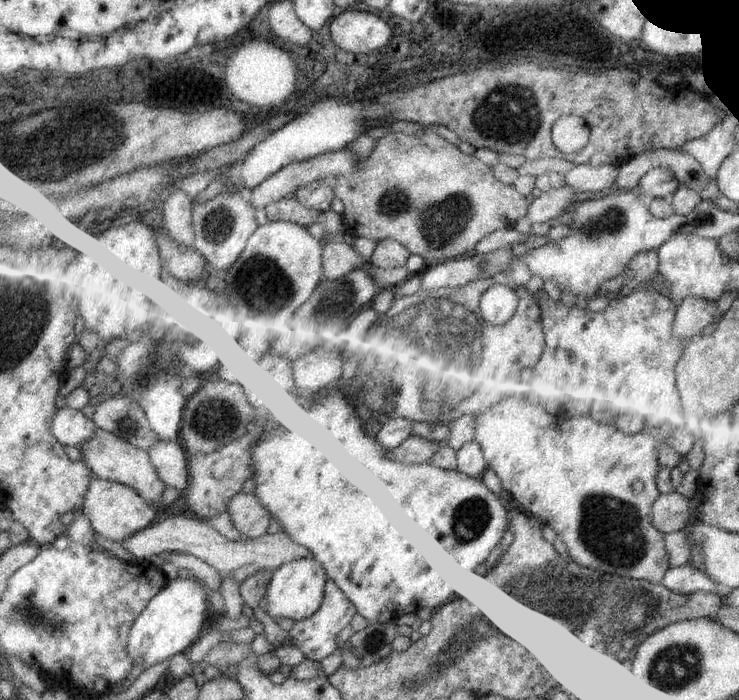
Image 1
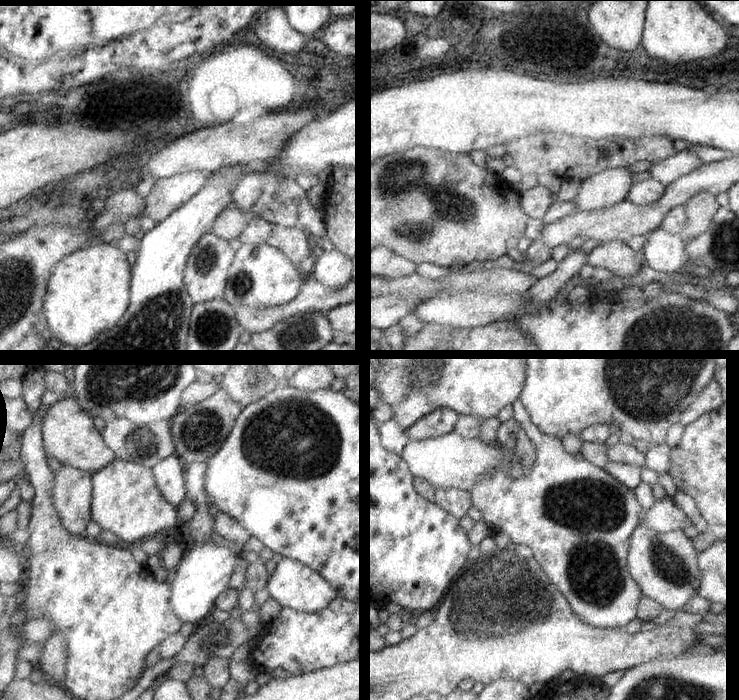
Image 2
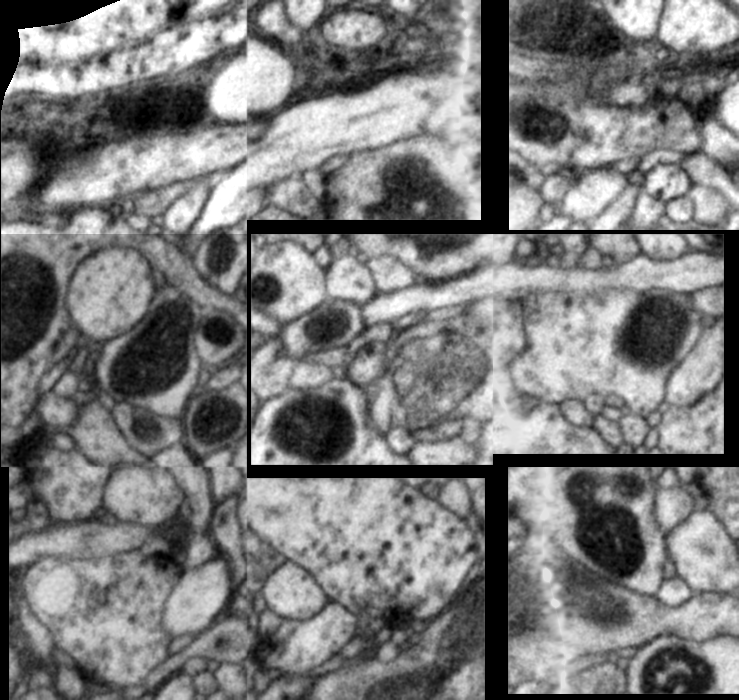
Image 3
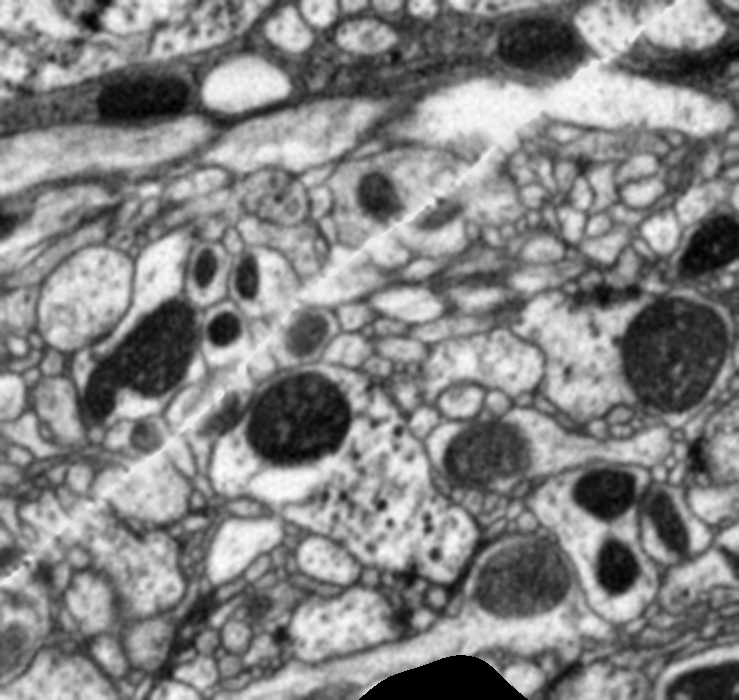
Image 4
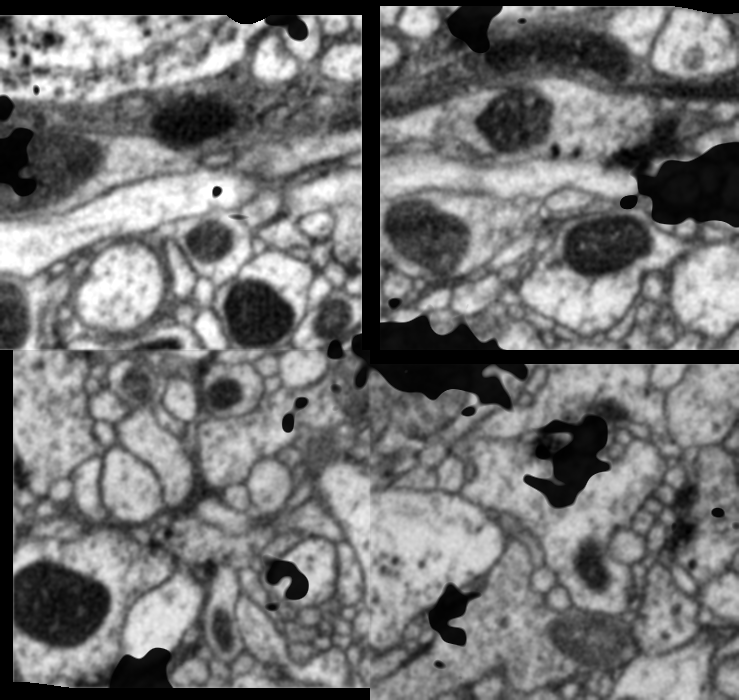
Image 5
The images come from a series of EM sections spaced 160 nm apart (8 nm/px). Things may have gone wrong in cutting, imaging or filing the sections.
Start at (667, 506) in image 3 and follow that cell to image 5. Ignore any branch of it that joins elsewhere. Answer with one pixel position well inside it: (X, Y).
(626, 547)

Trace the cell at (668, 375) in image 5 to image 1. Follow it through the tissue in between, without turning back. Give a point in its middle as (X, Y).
(693, 314)

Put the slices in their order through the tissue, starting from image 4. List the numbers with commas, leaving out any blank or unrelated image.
4, 2, 3, 1, 5

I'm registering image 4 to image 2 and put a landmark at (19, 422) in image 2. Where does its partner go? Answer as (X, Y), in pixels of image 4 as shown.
(23, 414)

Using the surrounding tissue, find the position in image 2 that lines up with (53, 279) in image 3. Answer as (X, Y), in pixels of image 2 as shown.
(37, 278)

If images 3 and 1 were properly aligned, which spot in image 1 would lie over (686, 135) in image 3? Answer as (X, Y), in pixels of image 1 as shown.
(672, 134)

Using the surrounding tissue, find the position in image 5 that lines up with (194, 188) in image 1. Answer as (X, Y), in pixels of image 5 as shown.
(185, 215)

